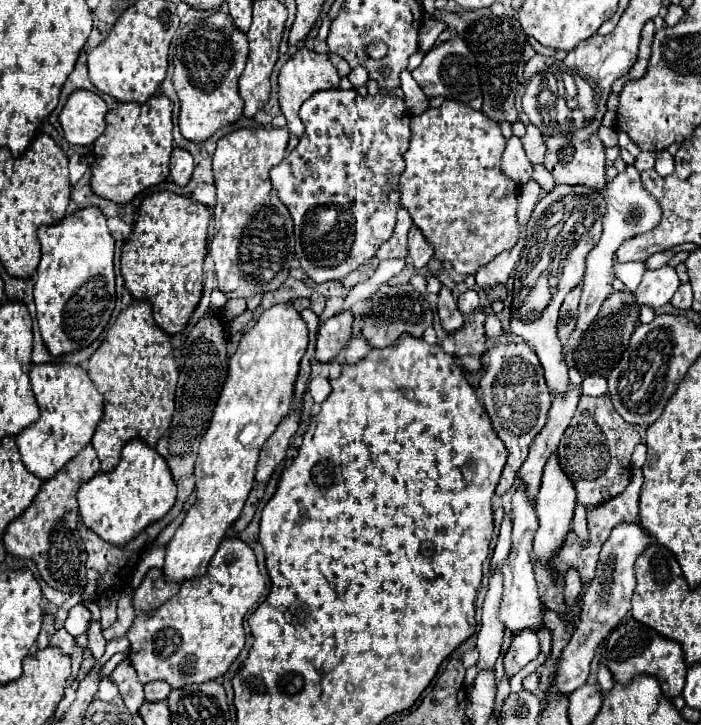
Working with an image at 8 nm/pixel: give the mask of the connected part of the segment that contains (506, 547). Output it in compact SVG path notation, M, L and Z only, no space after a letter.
M505 514L503 522L501 522L501 532L499 532L499 540L491 558L491 570L499 568L503 564L503 560L509 556L511 550L511 516Z

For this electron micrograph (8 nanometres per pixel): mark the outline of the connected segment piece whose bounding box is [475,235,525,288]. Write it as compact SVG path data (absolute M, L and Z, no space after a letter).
M522 235L515 248L495 256L487 266L479 268L479 272L475 274L475 280L477 280L477 286L479 288L485 288L485 286L497 286L497 284L505 284L511 270L518 265L521 258L521 250L525 246L525 237Z

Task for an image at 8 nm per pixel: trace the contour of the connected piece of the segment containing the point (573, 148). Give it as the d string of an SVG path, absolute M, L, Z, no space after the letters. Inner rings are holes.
M597 134L589 136L585 142L577 140L577 138L559 138L559 136L551 136L547 140L547 154L545 154L545 162L543 166L553 174L555 184L585 184L589 188L605 188L607 184L607 176L605 176L605 146L599 140Z

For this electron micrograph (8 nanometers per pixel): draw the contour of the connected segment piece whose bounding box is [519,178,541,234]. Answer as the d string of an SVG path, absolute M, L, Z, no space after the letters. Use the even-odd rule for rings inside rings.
M533 178L527 184L523 184L519 190L519 224L523 234L526 232L525 226L531 217L531 212L539 202L539 196L541 196L541 186Z

